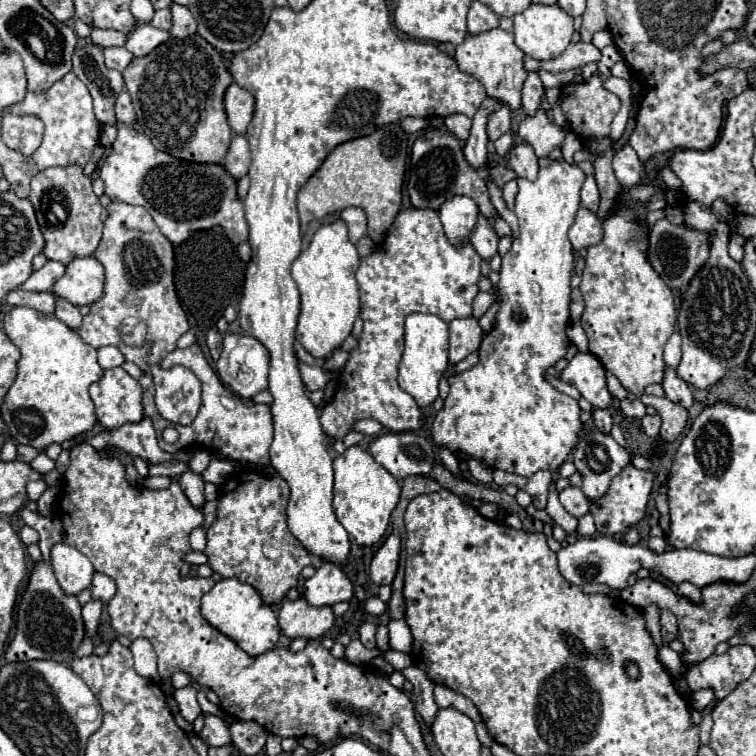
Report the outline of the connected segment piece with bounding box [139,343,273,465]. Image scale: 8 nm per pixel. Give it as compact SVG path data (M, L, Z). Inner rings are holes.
M197 343L185 347L185 349L175 349L171 351L163 361L161 361L161 367L163 369L169 369L169 367L175 367L175 365L183 365L187 369L191 369L201 385L203 385L203 403L201 403L201 409L195 417L195 421L187 427L183 425L177 425L175 429L179 431L179 439L177 443L165 443L161 439L161 433L167 425L171 425L167 419L163 419L159 413L157 413L157 407L155 407L155 401L153 401L153 377L149 373L143 373L139 383L143 385L143 407L145 407L145 415L153 421L155 429L157 429L157 437L159 437L159 445L163 451L167 453L177 453L189 445L201 445L209 451L215 451L219 453L217 457L223 457L223 459L235 459L235 461L249 461L249 463L257 463L257 465L267 465L269 463L269 445L271 445L271 439L273 439L273 415L271 415L271 409L269 405L259 405L259 403L253 403L253 405L245 405L235 393L231 393L221 381L219 377L215 375L215 371L209 367L201 347Z

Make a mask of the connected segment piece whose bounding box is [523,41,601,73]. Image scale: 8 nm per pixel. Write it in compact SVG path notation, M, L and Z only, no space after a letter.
M579 41L579 43L571 43L557 59L539 61L539 59L525 55L523 65L525 65L525 71L545 69L549 73L561 73L561 71L567 71L567 69L579 69L585 63L599 63L599 59L601 59L601 51L593 43Z

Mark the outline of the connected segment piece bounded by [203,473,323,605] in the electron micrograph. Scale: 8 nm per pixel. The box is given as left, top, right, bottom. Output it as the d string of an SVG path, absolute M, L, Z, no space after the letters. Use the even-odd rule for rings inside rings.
M237 473L221 485L217 501L219 501L217 519L207 529L207 547L203 551L207 555L207 563L221 577L237 577L243 583L249 581L247 585L257 589L263 603L267 603L267 605L281 603L285 599L287 591L297 585L299 573L305 565L319 567L323 563L319 557L307 553L307 549L291 535L291 531L287 527L285 507L289 501L289 485L285 483L283 477L279 477L279 475L261 477L257 473L241 473L241 475Z

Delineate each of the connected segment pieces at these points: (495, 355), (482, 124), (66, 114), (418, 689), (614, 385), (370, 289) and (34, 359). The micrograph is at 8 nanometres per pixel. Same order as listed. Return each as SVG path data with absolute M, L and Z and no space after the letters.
M557 161L545 169L539 169L535 181L517 179L519 193L515 197L515 215L519 219L521 233L513 241L511 251L503 257L499 281L501 309L497 313L497 323L479 347L479 363L469 371L449 377L449 397L445 399L443 409L435 415L431 425L437 445L449 447L453 453L465 451L469 457L479 459L489 467L525 477L541 469L555 473L563 465L571 449L577 445L579 433L583 429L579 421L581 409L575 399L553 389L543 375L547 367L565 357L569 347L565 327L569 321L569 281L573 269L573 251L567 231L573 225L575 213L581 205L579 191L583 187L583 181L585 173L579 167Z
M487 97L485 103L479 107L479 111L473 115L473 127L471 127L471 137L465 141L465 157L467 161L479 169L487 165L487 119L493 111L501 109L503 103L499 99Z
M67 73L61 81L57 81L45 93L29 91L21 103L5 107L5 113L13 115L37 115L45 123L45 135L39 149L33 153L33 161L37 163L39 171L49 167L67 167L67 165L81 165L91 159L95 145L99 143L101 123L93 113L93 101L85 83L77 79L77 75Z
M409 665L409 667L403 669L401 673L403 673L403 677L413 685L413 691L415 691L415 709L417 709L417 713L421 715L421 719L423 719L427 725L431 725L433 719L435 719L435 715L437 715L437 711L439 711L439 707L437 707L437 703L435 703L435 699L433 699L433 687L435 687L435 683L425 675L423 669L419 669L419 667L415 667L415 665Z
M605 373L605 381L607 381L607 387L609 387L609 393L613 395L613 397L617 397L617 399L625 399L625 397L633 397L619 381L617 381L617 377L615 375L609 375L609 373Z
M407 209L401 211L391 225L383 245L375 249L369 257L361 259L357 269L357 281L361 287L361 317L363 317L363 333L359 339L359 347L351 351L347 365L341 371L341 383L337 389L337 397L331 399L321 409L321 425L329 441L343 439L355 421L361 419L377 419L389 431L415 431L425 425L425 415L415 399L405 393L397 383L397 365L403 353L403 323L409 313L433 313L443 321L451 323L453 319L471 317L473 299L479 293L479 277L481 277L481 257L475 253L471 243L465 247L453 247L443 229L439 215L429 209Z
M13 307L3 323L5 333L21 351L17 379L1 405L1 419L9 435L17 443L43 449L51 443L63 443L91 431L97 419L89 385L103 375L97 363L97 351L55 315L39 313L29 307Z

